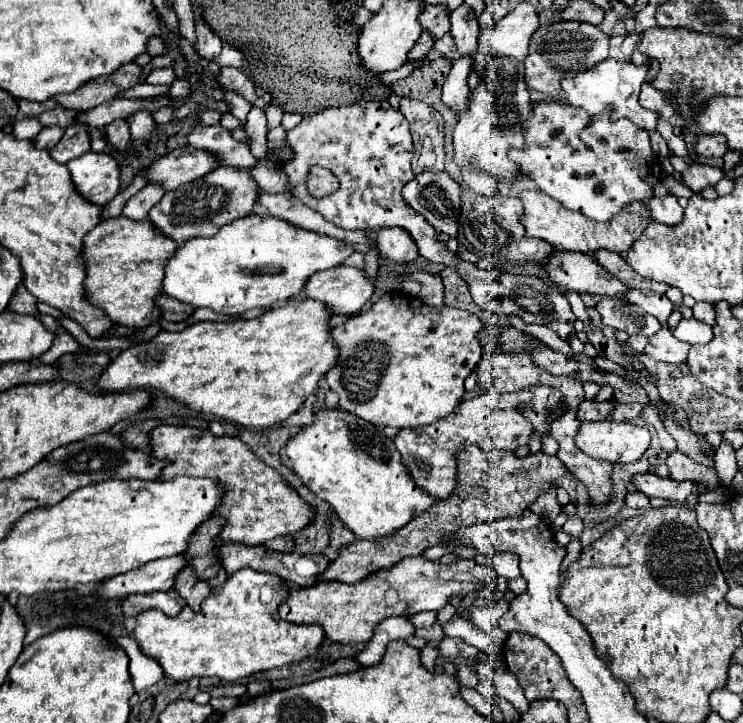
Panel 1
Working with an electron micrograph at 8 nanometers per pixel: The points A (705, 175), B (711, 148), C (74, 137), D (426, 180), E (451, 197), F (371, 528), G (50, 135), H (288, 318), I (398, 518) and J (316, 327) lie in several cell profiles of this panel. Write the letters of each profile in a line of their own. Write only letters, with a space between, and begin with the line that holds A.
A
B
C
D E
F I
G
H J

